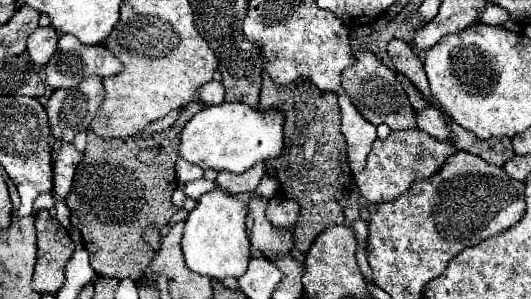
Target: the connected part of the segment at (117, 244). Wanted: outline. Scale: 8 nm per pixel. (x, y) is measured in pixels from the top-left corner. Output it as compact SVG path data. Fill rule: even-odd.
M191 102L189 106L185 106L179 112L179 118L175 120L175 124L147 140L137 140L137 138L101 138L97 134L93 134L93 130L87 132L87 148L85 148L85 156L81 160L81 164L77 166L75 172L75 180L71 186L69 196L65 198L67 208L71 210L71 224L77 226L81 230L85 248L91 254L91 266L99 276L109 276L109 278L131 278L131 280L139 280L149 262L155 256L155 250L151 248L151 244L145 242L145 230L147 228L163 228L177 212L179 208L171 202L171 194L177 188L177 176L175 176L175 162L179 158L179 136L181 130L185 128L185 124L189 122L189 118L193 118L205 104L203 102ZM151 146L159 146L165 154L161 154L157 158L155 164L147 166L141 164L137 160L137 154L141 148L151 148Z

